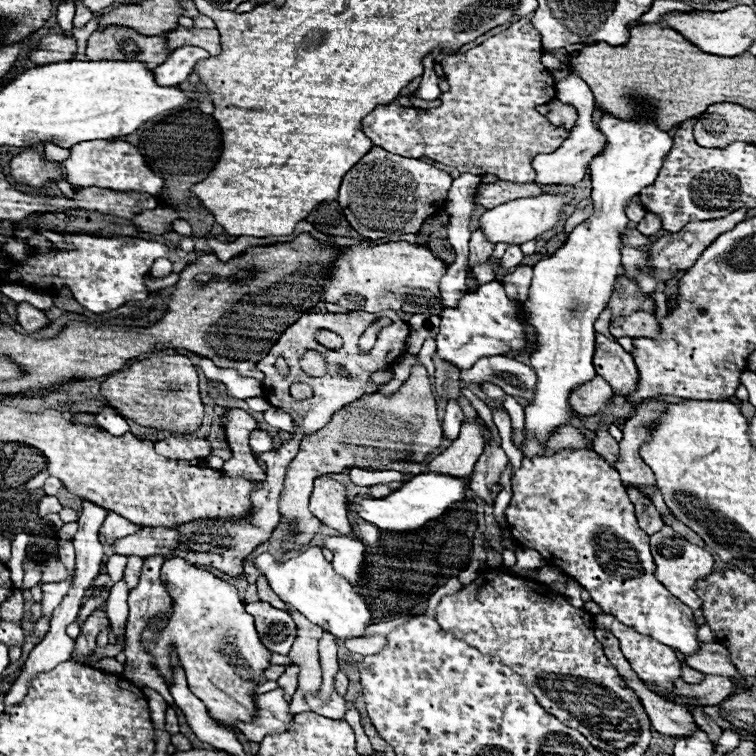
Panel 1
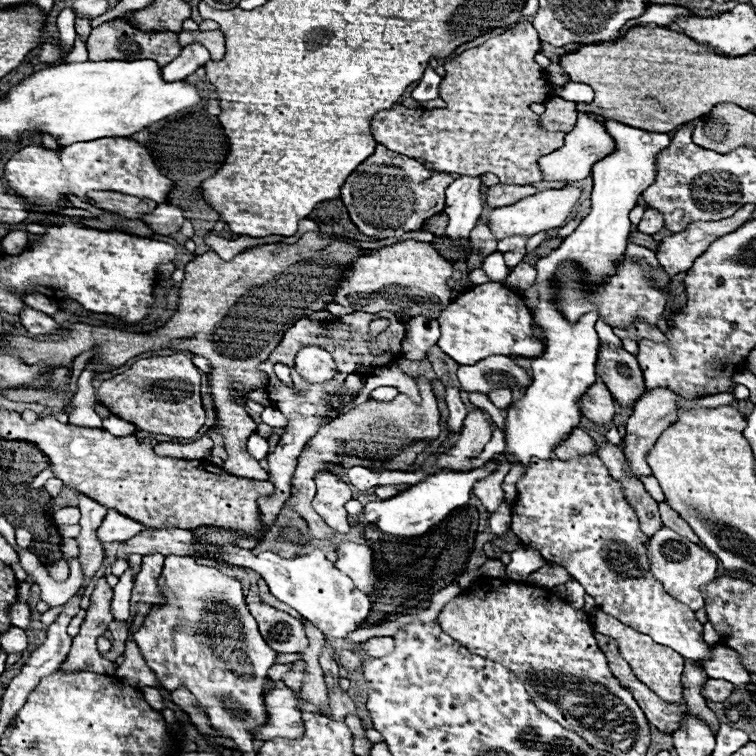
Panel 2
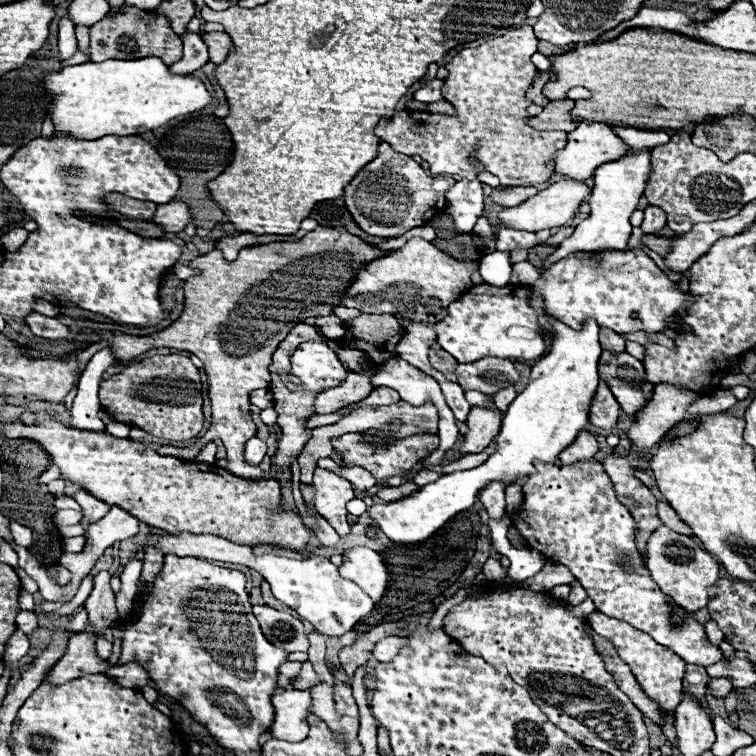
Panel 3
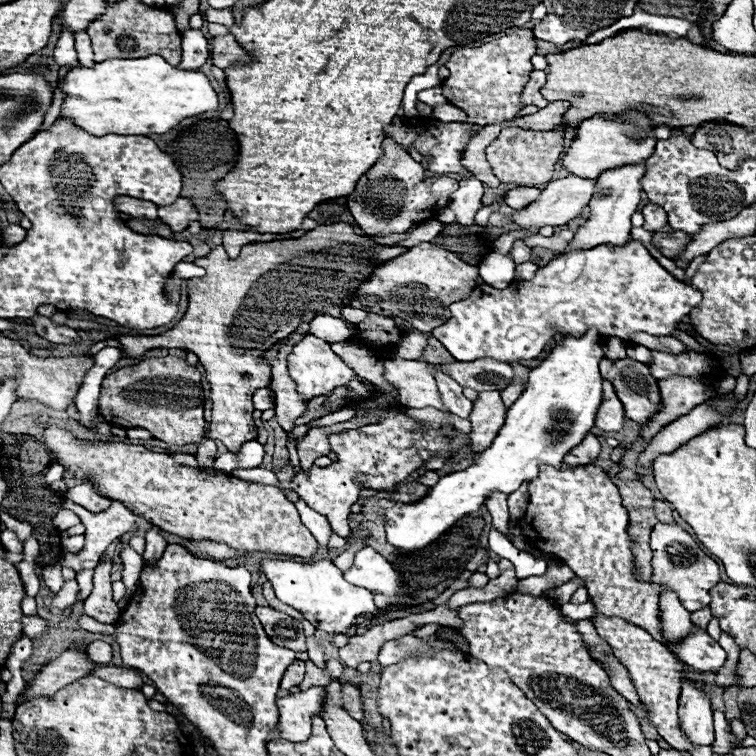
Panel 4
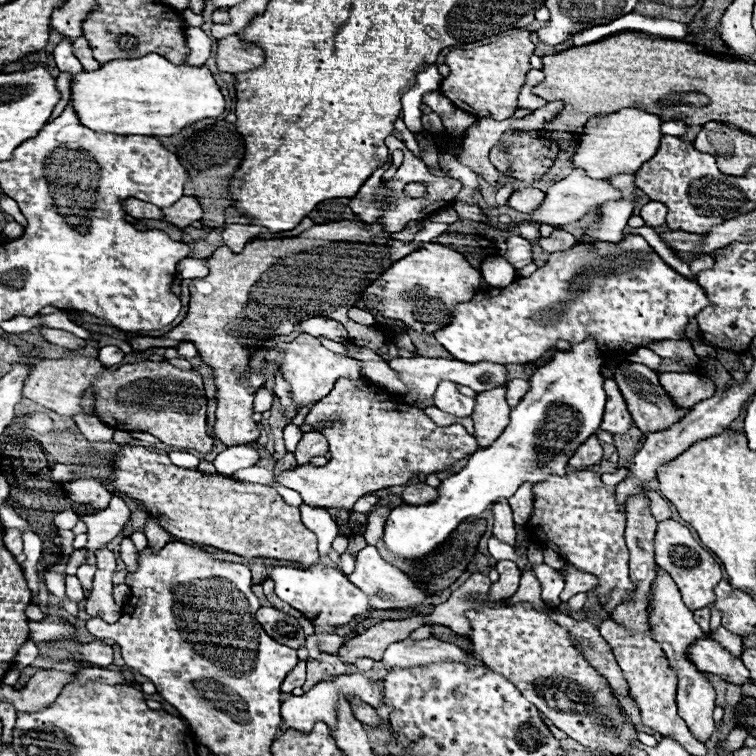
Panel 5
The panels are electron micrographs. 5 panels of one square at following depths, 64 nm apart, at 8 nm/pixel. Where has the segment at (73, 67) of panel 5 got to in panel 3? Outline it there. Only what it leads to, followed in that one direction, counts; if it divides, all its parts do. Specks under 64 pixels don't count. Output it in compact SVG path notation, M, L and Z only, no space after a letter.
M66 14L60 18L60 36L58 36L58 54L60 60L70 58L76 52L76 34L74 34L74 22Z

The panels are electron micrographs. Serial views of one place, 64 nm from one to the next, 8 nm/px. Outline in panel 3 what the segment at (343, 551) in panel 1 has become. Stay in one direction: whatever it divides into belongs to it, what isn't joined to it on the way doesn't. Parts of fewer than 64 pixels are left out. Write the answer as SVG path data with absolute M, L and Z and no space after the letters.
M354 546L342 552L342 566L340 566L340 574L352 582L356 582L372 600L380 600L388 588L388 572L386 566L382 564L382 558L378 552L366 548L366 546Z

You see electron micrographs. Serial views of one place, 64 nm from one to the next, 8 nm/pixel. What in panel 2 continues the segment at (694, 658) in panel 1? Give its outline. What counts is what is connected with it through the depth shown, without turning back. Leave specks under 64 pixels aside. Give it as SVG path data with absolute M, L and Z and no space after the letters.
M724 644L710 646L710 658L694 662L696 666L704 668L704 672L710 678L724 678L732 682L734 686L746 686L750 684L750 674L744 670L744 666L738 662L738 654L732 648L726 648Z

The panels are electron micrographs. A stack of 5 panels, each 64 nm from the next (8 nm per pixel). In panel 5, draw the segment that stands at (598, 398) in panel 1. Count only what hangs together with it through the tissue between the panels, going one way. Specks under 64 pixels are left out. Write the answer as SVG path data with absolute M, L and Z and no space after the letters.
M610 378L604 380L604 390L606 390L606 408L604 408L604 420L600 424L600 430L612 434L624 434L632 424L624 398L620 396L618 386Z

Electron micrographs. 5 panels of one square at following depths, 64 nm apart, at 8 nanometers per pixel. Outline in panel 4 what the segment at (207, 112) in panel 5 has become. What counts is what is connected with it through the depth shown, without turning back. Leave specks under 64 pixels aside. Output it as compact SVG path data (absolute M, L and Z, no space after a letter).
M146 56L146 58L112 58L94 66L76 66L70 68L68 74L58 80L58 88L66 94L62 102L60 118L68 118L74 126L82 128L92 136L104 134L120 134L120 136L148 136L148 134L164 134L174 128L180 120L218 110L218 96L212 90L208 78L196 70L178 70L170 66L162 56Z

